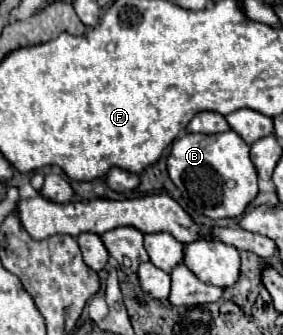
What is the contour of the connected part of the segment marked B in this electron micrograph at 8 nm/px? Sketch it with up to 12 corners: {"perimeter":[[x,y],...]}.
{"perimeter":[[233,130],[185,134],[167,170],[193,212],[239,218],[259,194]]}

